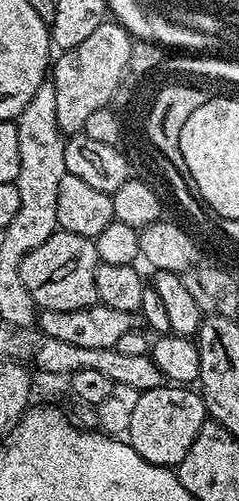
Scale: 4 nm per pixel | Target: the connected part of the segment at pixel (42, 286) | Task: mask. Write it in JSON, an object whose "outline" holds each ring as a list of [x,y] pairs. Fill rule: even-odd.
{"outline":[[[57,230],[21,262],[21,282],[40,309],[81,310],[99,303],[95,271],[100,264],[95,241],[90,236]]]}

